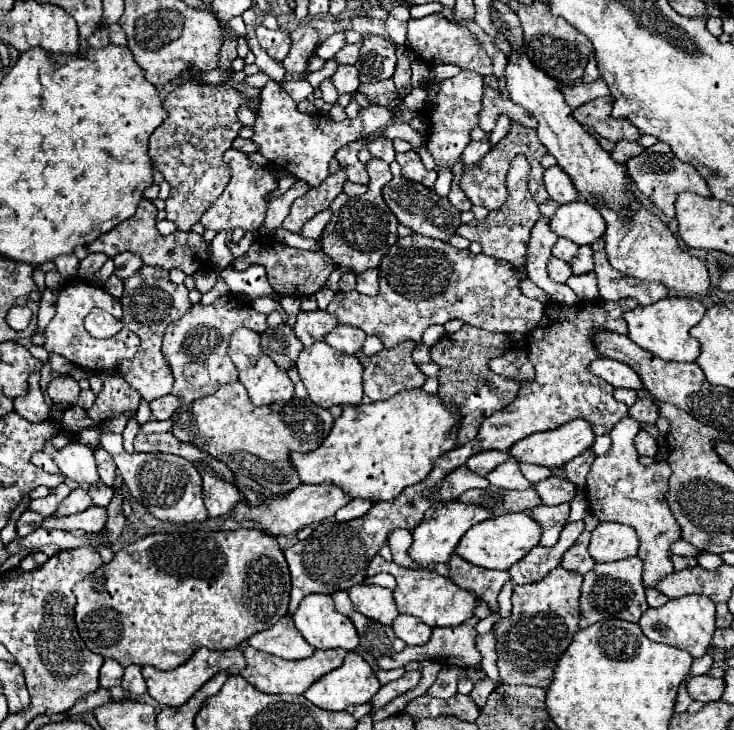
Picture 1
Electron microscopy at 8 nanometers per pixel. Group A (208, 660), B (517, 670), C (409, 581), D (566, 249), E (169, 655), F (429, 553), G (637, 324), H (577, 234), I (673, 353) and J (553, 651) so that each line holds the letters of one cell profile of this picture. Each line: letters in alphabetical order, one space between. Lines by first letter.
A
B J
C
D
E
F
G I
H

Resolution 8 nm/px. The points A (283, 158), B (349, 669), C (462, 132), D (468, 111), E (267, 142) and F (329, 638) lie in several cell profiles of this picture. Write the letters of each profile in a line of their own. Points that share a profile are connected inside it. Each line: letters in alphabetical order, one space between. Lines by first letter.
A E
B
C D
F

